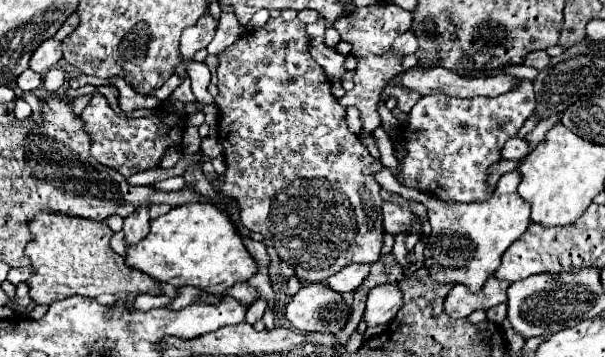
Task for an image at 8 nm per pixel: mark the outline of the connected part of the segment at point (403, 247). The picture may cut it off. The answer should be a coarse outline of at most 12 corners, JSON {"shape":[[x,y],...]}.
{"shape":[[418,235],[396,237],[392,255],[406,269],[412,265],[408,253],[414,249]]}

